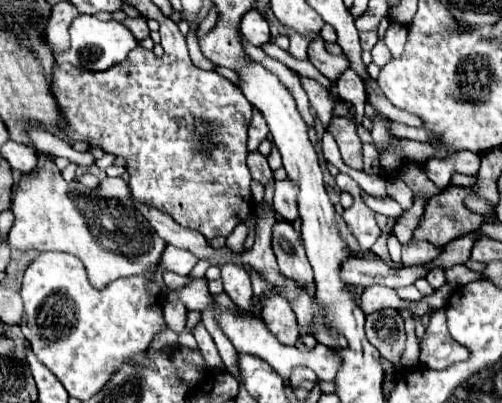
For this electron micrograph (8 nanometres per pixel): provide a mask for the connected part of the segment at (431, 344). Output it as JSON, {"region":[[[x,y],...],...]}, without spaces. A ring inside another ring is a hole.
{"region":[[[437,311],[431,315],[431,323],[425,331],[425,337],[421,341],[421,365],[429,369],[445,369],[449,363],[465,361],[469,351],[455,343],[453,339],[447,339],[449,331],[445,325],[445,311]]]}

